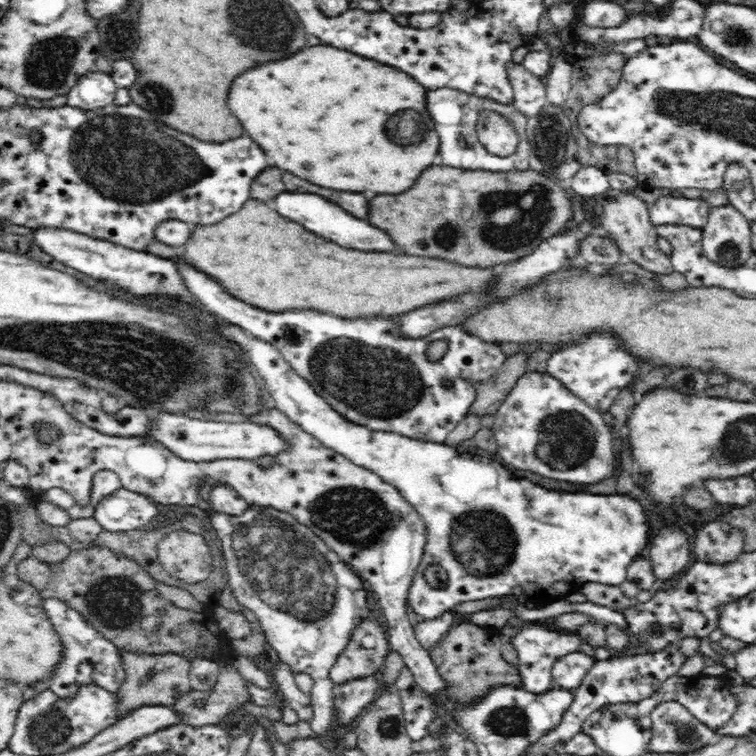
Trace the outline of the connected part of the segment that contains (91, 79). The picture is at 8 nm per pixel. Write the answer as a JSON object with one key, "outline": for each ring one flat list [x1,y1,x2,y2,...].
{"outline":[[87,72,67,92,66,105,87,111,112,105,117,87,108,73]]}

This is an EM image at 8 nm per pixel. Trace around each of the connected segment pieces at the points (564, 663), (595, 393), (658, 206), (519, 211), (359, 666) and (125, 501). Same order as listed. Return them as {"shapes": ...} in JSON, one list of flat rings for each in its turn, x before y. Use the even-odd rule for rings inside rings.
{"shapes":[[[579,650,561,656,551,668,554,686,575,690,580,686,595,661,592,656,588,656]],[[590,336,590,340,582,340,582,344,570,344,570,348,554,352,546,366,548,375,599,412,609,410,618,391,634,380,634,370,638,370,638,364,634,364,610,336]],[[662,195,648,205,648,215,654,227,662,225,687,226,703,229,713,206,706,199,690,199,681,195]],[[432,166,428,170,424,170,418,180,414,182,414,186,402,194,382,194,382,196,374,196,370,200,370,214,368,214,368,222,380,230,386,230,386,234,392,238,392,242,396,242,396,246,406,252,406,254,414,254,414,256,432,256,432,258,446,258,446,260,454,260,458,264,486,264,486,268,490,264,502,264,502,262,516,262,525,256,531,255,541,242,556,236,574,219,574,205,577,200,571,194,571,191,562,185,558,185,556,180,544,176,542,173,528,169,522,172,514,172,514,174,502,174,502,172,458,172,456,168,442,168,442,166]],[[369,614,356,624,346,648,328,672,333,683,342,684,352,678,370,676,384,664,392,648,386,639,386,625,381,622]],[[126,488,104,496,93,508,96,510,93,518,102,524,104,531,111,532,141,530,159,516,153,501]]]}

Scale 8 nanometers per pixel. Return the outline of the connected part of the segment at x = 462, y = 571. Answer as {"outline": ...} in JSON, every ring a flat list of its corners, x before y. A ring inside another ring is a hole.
{"outline":[[220,322,218,328,216,328,218,336,226,338,228,342,234,342,236,346,240,346,242,350,246,350,250,354,250,360,252,360,252,368,256,368,254,374,258,374,264,382,264,388,266,388,266,394,270,405,273,408,278,409,282,414,286,415,291,422,296,423,299,427,302,427,306,432,309,432,314,438,317,438,322,444,328,448,335,450,336,452,343,454,346,458,349,458,352,463,357,466,370,469,376,475,380,476,386,483,397,488,400,495,418,512,418,515,422,517,422,521,425,524,426,530,426,545,423,549,423,556,420,564,416,568,414,574,414,580,410,585,410,590,407,594,407,603,414,609,414,612,423,619,436,619,443,616,447,611,450,611,455,605,462,602,486,600,490,596,515,596,516,599,522,599,523,596,528,596,527,600,536,602,553,601,557,598,566,596,572,590,577,590,584,583,600,583,610,586,618,586,622,584,624,580,627,580,626,570,630,566,631,562,634,562,634,558,644,553,647,542,647,533,650,532,650,528,646,525,646,510,642,509,642,506,638,503,638,500,630,500,626,496,596,496,596,494,584,494,584,492,578,492,578,494,568,494,568,492,552,492,552,490,546,490,546,488,540,488,538,484,531,482,530,478,518,478,510,472,509,467,504,466,501,461,495,455,483,455,479,456,471,455,470,453,459,454,456,451,455,446,446,445,446,443,427,443,418,439,411,439,407,436,399,435,395,432,382,432,375,431,366,426,356,424,351,420,348,420,344,415,336,412,325,397,318,396,317,391,313,388,306,379,302,378,291,366,286,364,286,360,282,356,279,350,276,350,272,344,266,344,262,340,256,340,256,338,250,338,246,336,246,332,240,328,240,326,234,326,234,324,228,324,228,322],[440,564,447,572,447,585,445,589,438,589,430,586,426,579,424,579,424,571,428,568,428,565]]}

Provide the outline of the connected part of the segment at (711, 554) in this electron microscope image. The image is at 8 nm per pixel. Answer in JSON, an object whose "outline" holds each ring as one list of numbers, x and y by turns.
{"outline":[[720,519,708,522,696,532,692,552,697,560,710,564,723,565,734,562,744,548,744,536]]}

